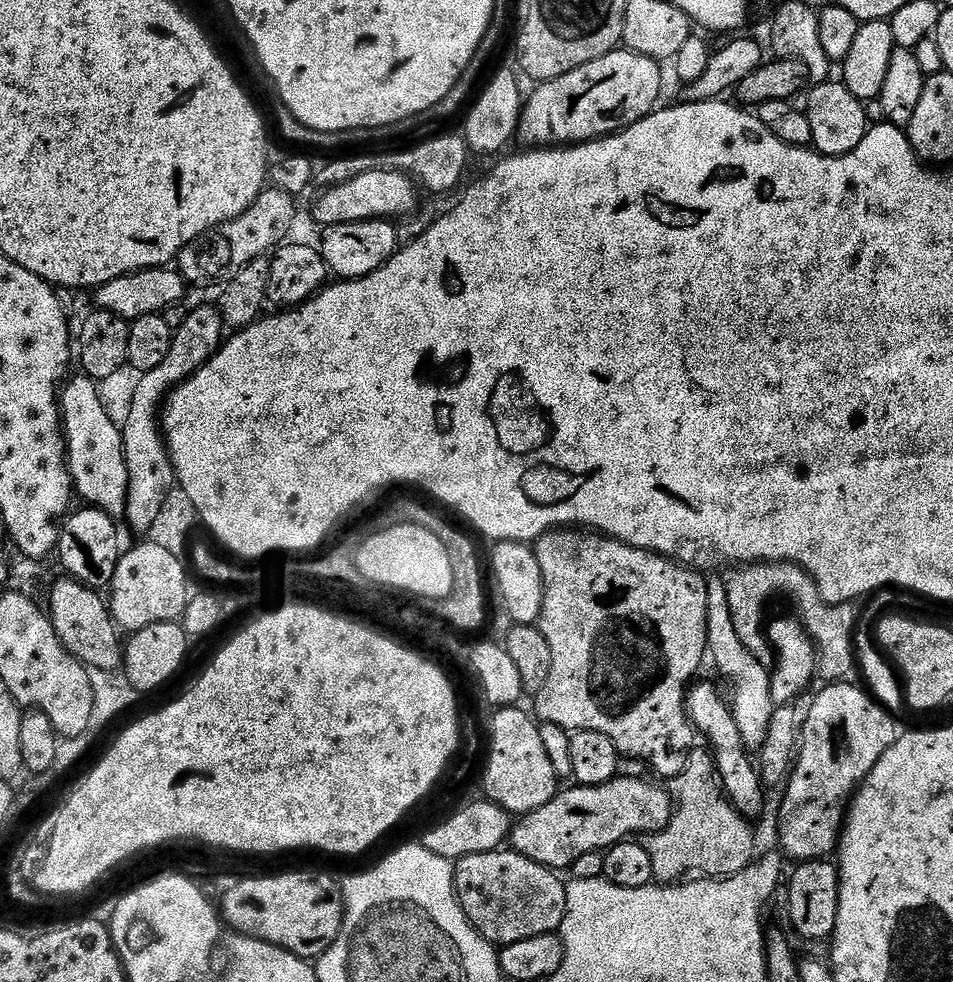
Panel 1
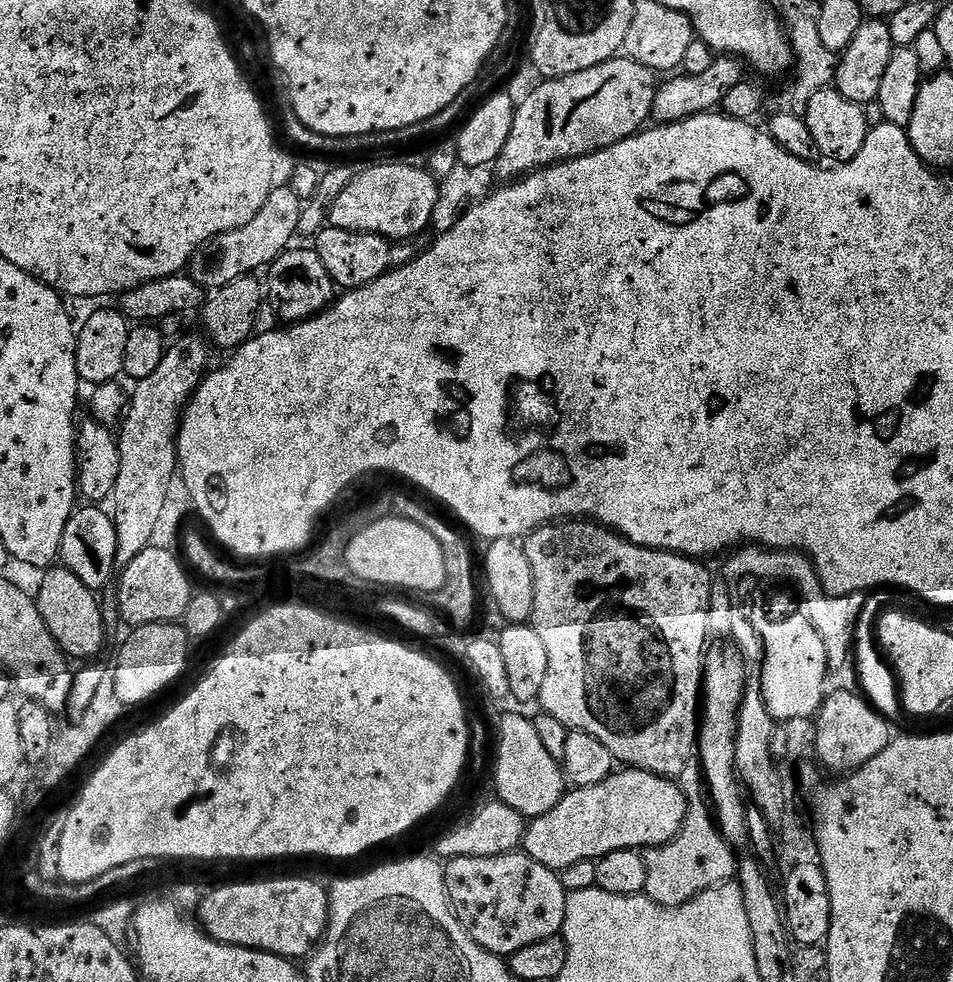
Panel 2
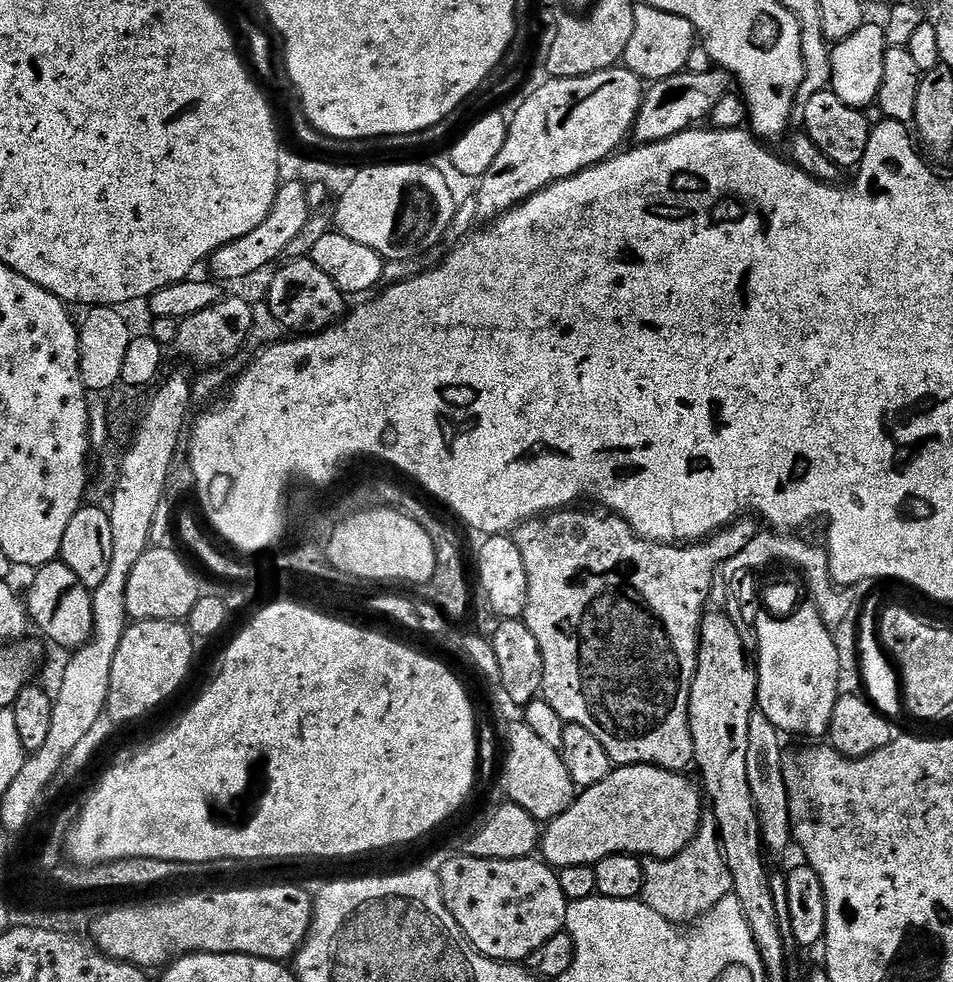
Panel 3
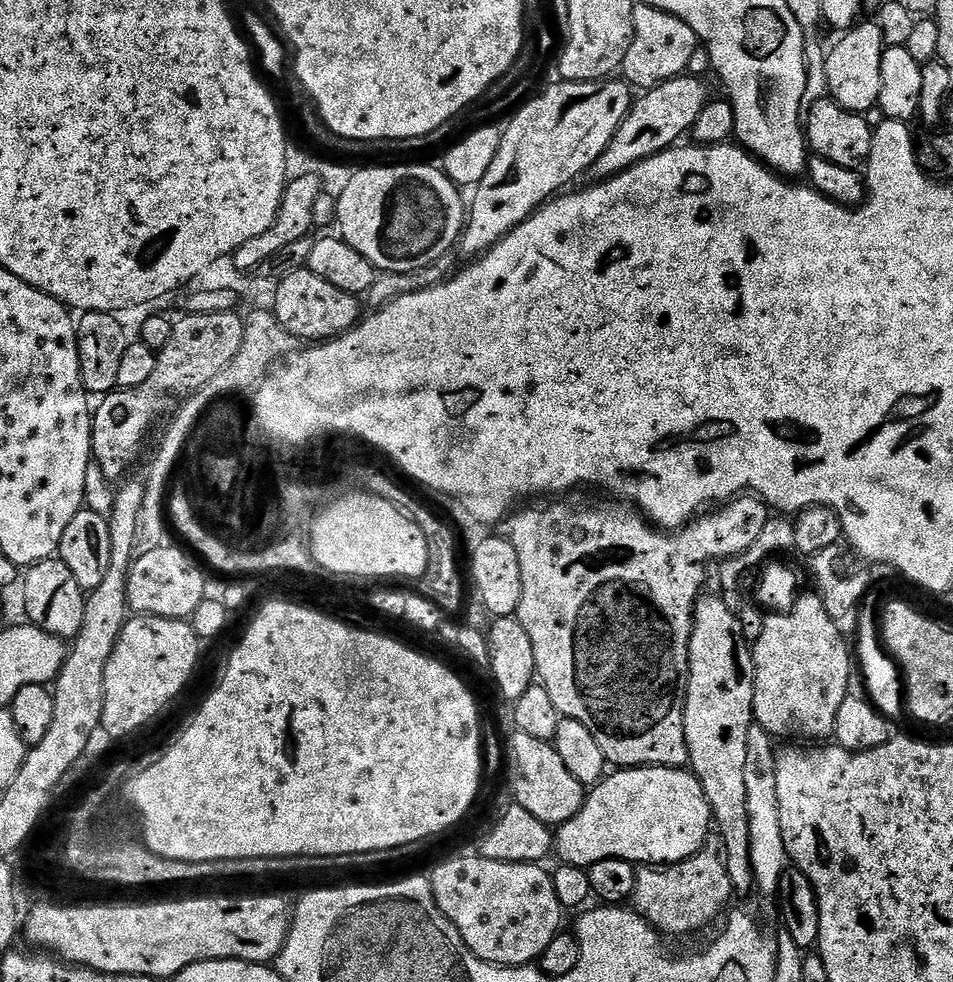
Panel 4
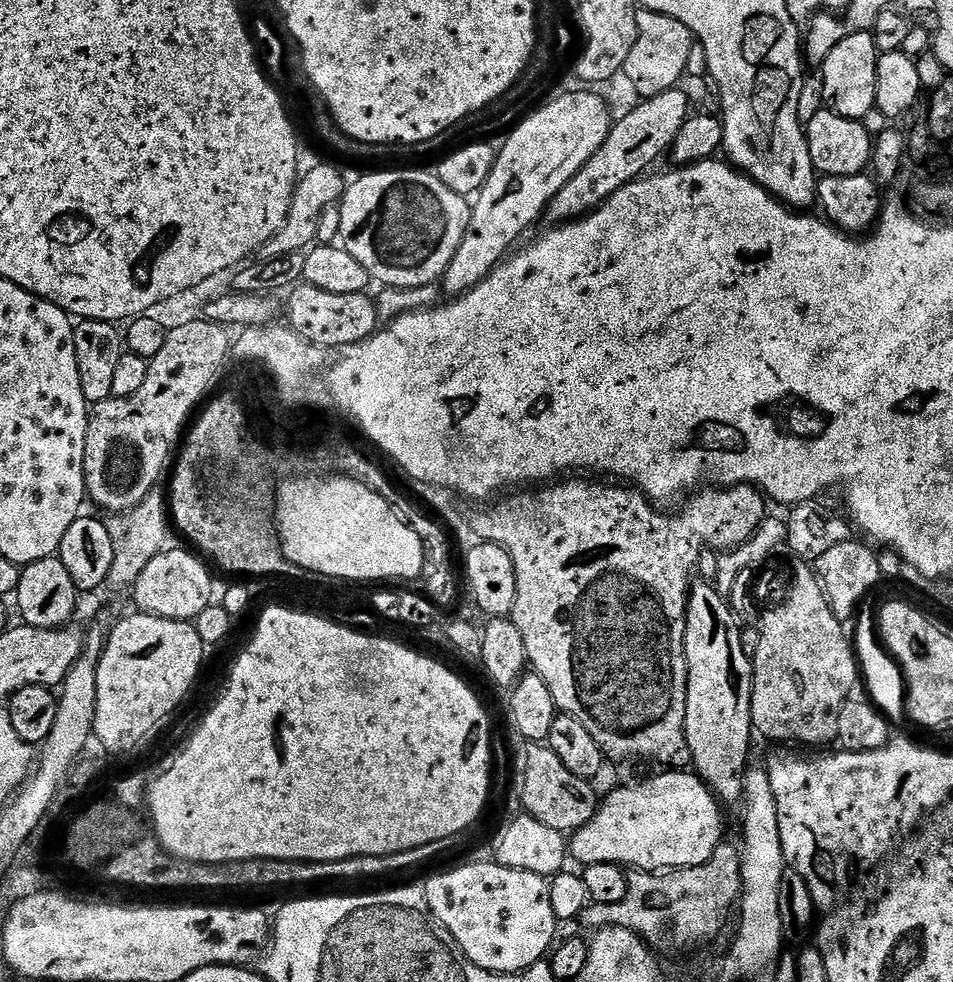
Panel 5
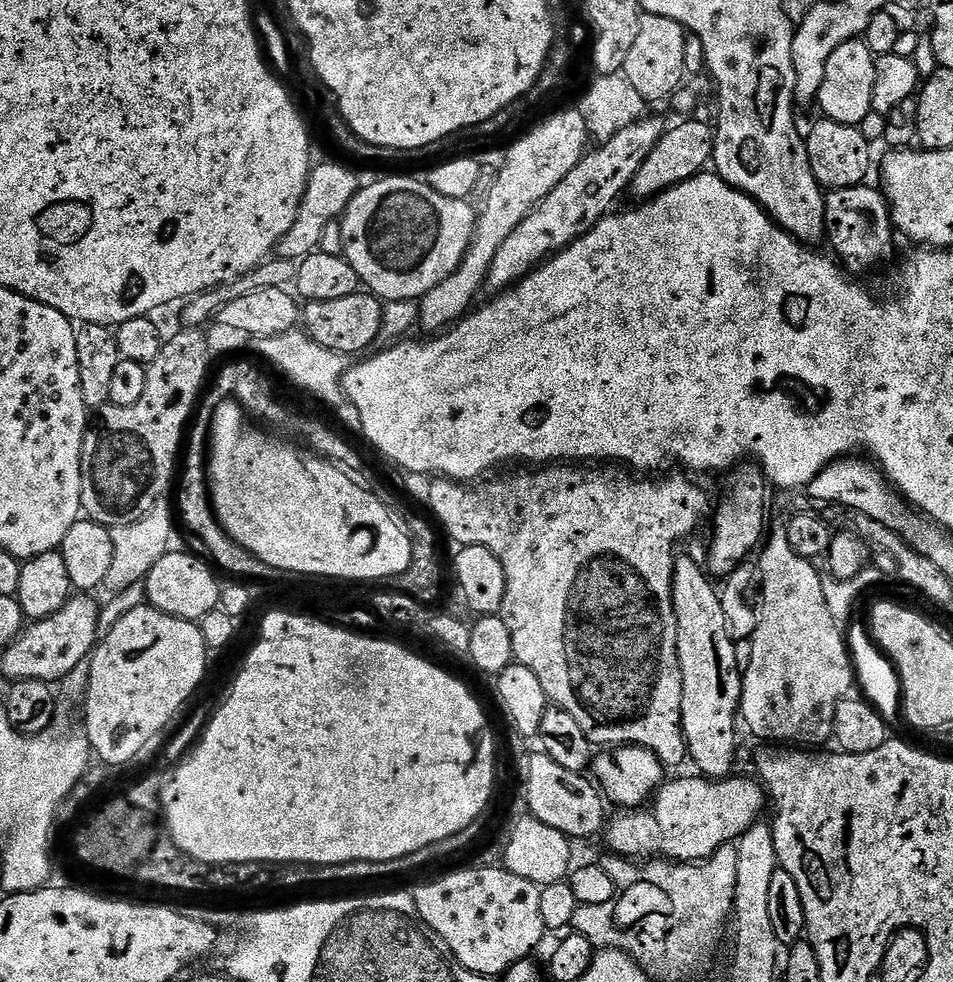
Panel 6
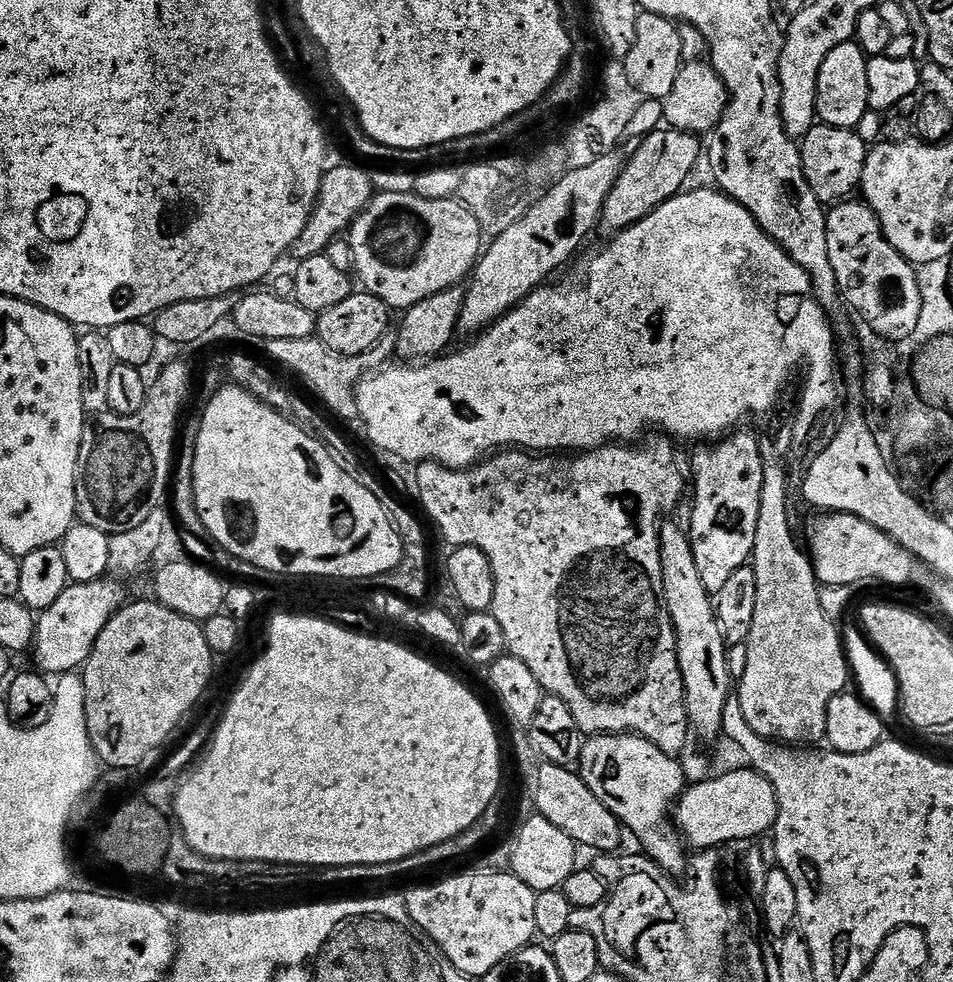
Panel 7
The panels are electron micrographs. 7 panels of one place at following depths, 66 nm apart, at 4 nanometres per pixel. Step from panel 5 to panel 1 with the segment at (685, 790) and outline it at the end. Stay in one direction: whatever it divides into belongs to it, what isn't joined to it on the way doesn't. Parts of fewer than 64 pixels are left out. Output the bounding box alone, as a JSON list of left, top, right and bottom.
[510,774,674,870]

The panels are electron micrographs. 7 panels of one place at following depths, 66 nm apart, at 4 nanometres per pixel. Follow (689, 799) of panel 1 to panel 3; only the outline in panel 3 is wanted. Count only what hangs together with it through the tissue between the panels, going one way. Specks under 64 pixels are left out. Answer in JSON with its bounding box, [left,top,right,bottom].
[642,822,732,926]

